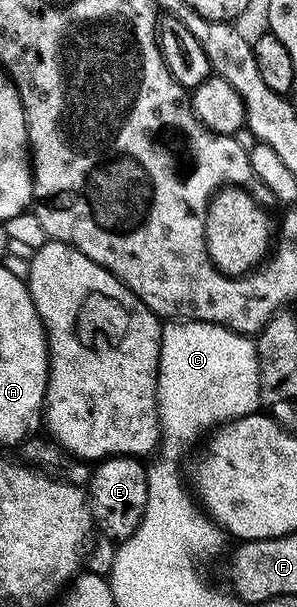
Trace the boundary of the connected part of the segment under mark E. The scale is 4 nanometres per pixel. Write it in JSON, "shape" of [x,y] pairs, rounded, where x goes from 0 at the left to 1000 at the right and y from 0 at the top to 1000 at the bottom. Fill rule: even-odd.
{"shape":[[[364,751],[330,759],[306,774],[300,799],[300,829],[323,871],[350,885],[384,891],[428,890],[475,867],[488,847],[488,827],[502,820],[495,792],[498,766],[451,751]]]}

